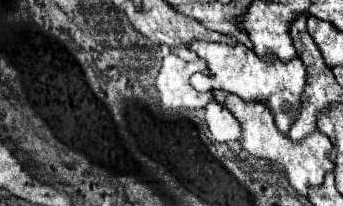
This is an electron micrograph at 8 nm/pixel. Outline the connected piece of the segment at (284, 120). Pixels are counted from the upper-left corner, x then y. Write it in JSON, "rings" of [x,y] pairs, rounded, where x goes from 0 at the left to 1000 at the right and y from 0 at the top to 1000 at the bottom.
{"rings":[[[560,204],[554,223],[589,291],[601,291],[606,340],[618,369],[569,354],[554,403],[580,447],[618,442],[624,432],[659,437],[676,456],[694,456],[717,495],[764,495],[787,524],[799,553],[805,621],[822,650],[840,650],[851,592],[863,583],[869,544],[880,534],[880,447],[892,427],[892,320],[875,282],[857,282],[857,301],[764,301],[729,233],[711,214],[612,214],[612,204]]]}

